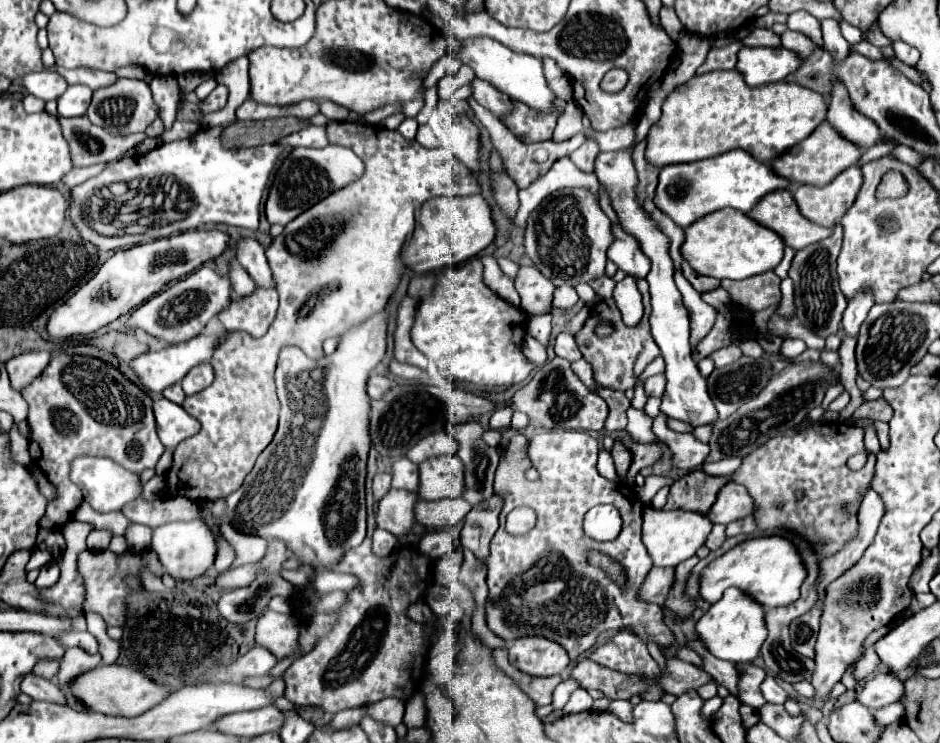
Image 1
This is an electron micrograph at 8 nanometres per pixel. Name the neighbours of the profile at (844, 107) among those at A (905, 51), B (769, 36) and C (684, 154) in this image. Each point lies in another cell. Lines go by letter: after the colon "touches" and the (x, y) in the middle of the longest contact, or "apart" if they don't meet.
A: apart
B: apart
C: touches (828, 107)

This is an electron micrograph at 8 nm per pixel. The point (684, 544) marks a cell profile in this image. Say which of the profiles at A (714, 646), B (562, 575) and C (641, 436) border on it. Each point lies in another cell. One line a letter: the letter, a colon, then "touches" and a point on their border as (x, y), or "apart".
A: apart
B: touches (642, 538)
C: apart

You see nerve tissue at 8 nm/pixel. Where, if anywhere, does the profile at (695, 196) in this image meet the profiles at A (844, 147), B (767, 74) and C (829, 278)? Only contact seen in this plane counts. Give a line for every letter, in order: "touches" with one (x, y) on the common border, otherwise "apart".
A: touches (782, 175)
B: apart
C: apart

